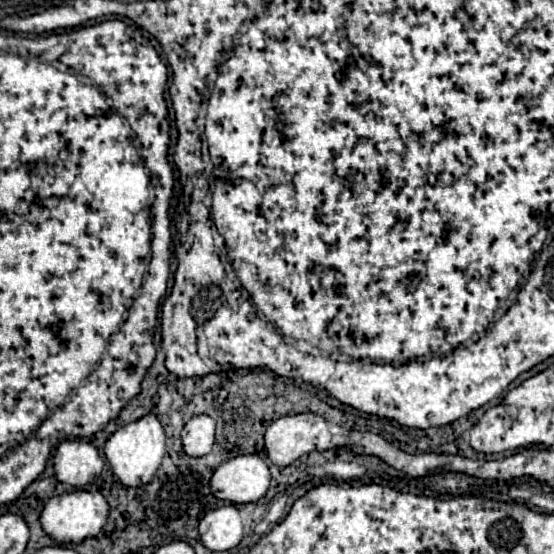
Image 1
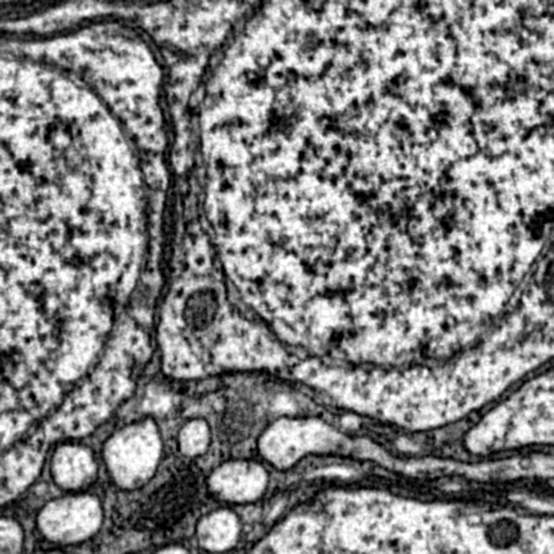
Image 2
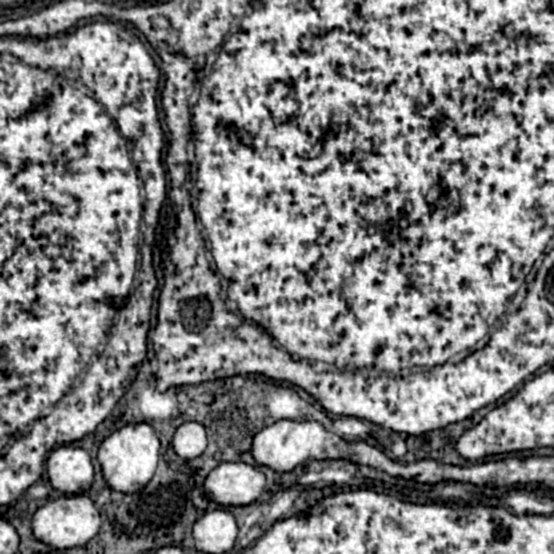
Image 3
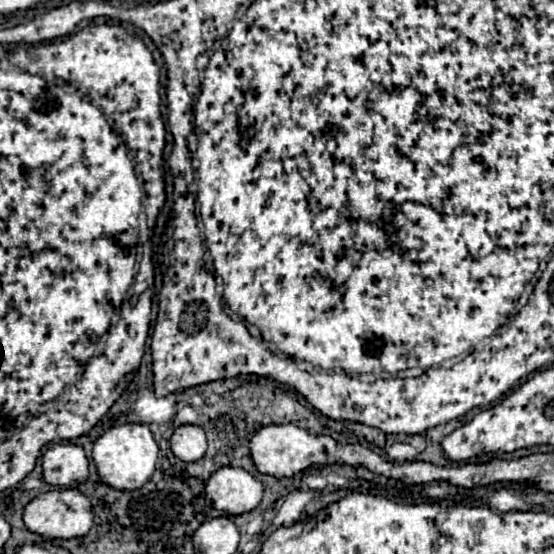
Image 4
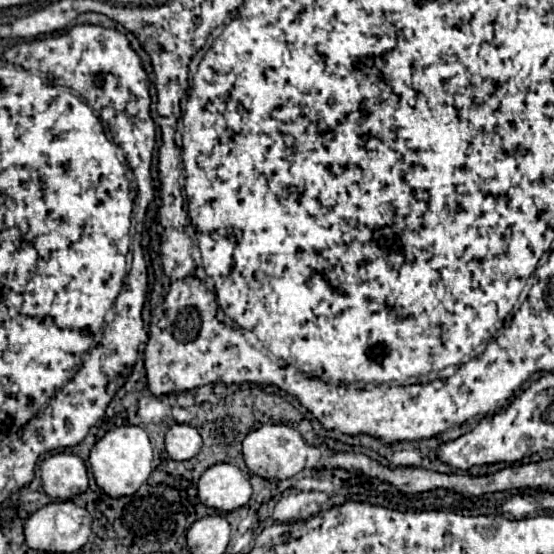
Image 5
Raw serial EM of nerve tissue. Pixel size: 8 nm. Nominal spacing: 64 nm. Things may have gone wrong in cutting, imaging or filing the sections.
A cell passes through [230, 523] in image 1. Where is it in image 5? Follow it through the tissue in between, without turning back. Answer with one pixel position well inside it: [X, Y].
[208, 537]

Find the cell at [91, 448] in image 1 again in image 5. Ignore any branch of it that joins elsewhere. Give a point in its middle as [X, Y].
[64, 476]

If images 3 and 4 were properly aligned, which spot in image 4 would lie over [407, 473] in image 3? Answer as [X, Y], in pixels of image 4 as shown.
[403, 470]

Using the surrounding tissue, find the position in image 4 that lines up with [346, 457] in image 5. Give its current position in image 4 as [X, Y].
[346, 455]

